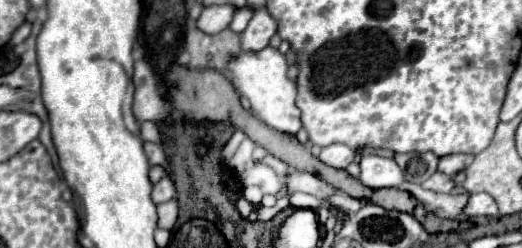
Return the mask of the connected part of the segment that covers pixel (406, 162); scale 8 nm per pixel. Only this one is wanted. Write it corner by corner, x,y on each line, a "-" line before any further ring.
396,153
396,163
404,171
406,181
424,183
432,173
436,173
438,157
432,153

